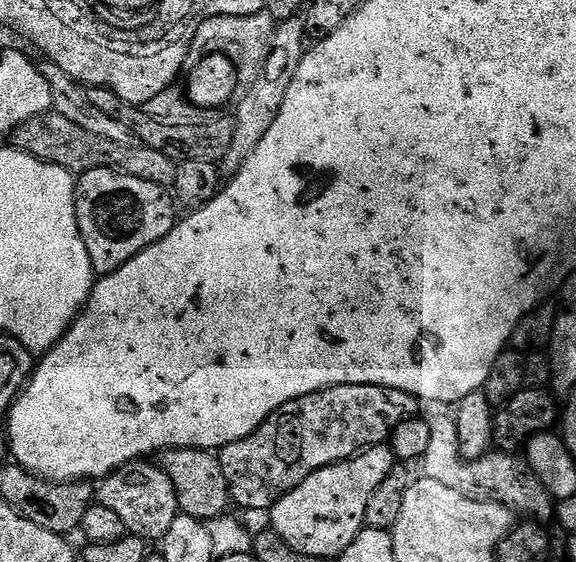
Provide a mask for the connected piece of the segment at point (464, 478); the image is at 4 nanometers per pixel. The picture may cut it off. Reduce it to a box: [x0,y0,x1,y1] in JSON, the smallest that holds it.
[422,417,554,520]

